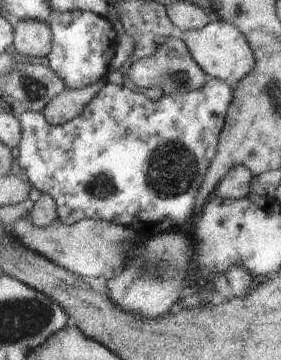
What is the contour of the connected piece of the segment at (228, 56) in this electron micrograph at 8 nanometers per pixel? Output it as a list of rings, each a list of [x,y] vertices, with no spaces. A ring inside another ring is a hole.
[[[213,18],[204,27],[183,31],[178,36],[184,42],[192,59],[208,77],[212,76],[214,79],[233,86],[248,75],[249,71],[252,71],[254,58],[250,46],[246,43],[239,28],[231,23],[224,23],[220,19]]]

